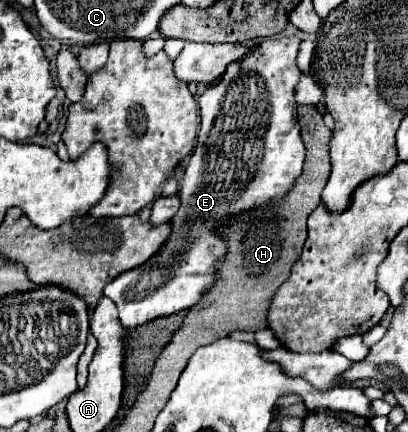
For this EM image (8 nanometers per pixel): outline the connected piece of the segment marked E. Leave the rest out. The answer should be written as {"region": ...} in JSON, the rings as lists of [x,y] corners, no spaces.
{"region":[[[298,37],[268,39],[248,57],[232,63],[222,81],[198,97],[198,143],[184,173],[182,205],[172,219],[170,239],[150,261],[122,273],[104,289],[104,295],[116,303],[124,329],[196,305],[214,283],[216,267],[226,253],[226,241],[214,229],[254,205],[282,199],[294,187],[304,163],[294,101],[294,87],[302,75],[296,65],[298,47]]]}

